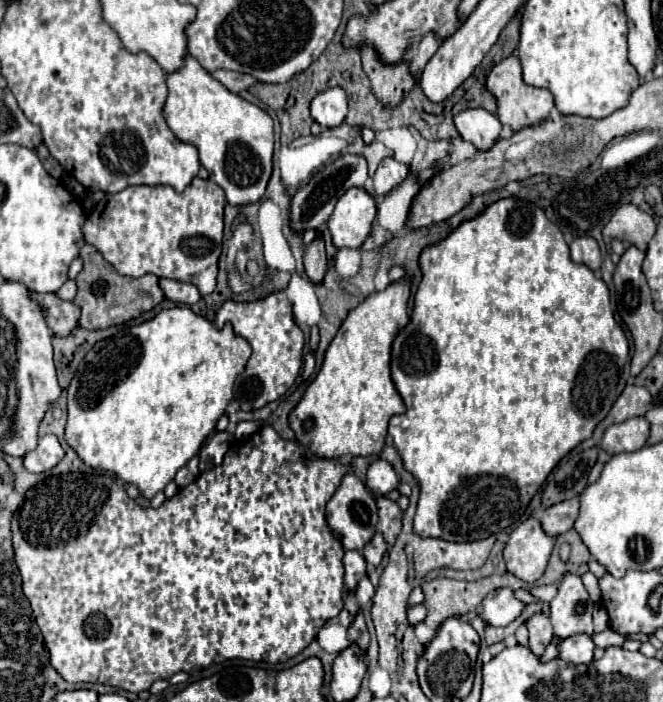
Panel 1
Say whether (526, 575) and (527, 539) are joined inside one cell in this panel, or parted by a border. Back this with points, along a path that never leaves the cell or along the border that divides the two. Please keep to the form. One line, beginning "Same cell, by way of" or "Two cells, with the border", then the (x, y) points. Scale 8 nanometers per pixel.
Same cell, by way of (525, 557)

